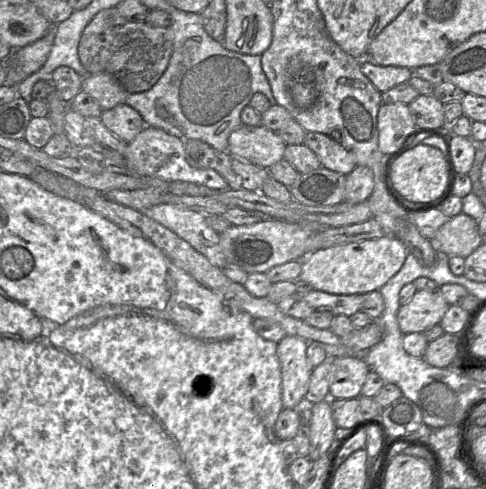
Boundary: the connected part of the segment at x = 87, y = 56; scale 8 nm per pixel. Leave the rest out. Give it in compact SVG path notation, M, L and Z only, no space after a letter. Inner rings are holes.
M116 7L100 11L85 27L78 46L79 59L88 75L107 73L114 76L128 93L149 90L168 67L173 51L173 35L168 27L155 27L146 22L133 22L121 16Z

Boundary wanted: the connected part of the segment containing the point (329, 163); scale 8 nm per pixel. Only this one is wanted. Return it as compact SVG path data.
M307 132L304 145L318 157L322 167L342 175L348 175L357 166L354 155L331 136Z

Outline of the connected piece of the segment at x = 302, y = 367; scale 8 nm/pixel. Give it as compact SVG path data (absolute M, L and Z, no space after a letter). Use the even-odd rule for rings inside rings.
M286 335L277 343L282 374L283 408L295 406L308 396L313 368L306 357L308 343L296 336Z

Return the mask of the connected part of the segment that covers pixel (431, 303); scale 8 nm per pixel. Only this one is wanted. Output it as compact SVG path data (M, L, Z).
M417 290L412 298L400 305L397 322L403 334L424 333L434 325L440 324L449 304L435 290Z

